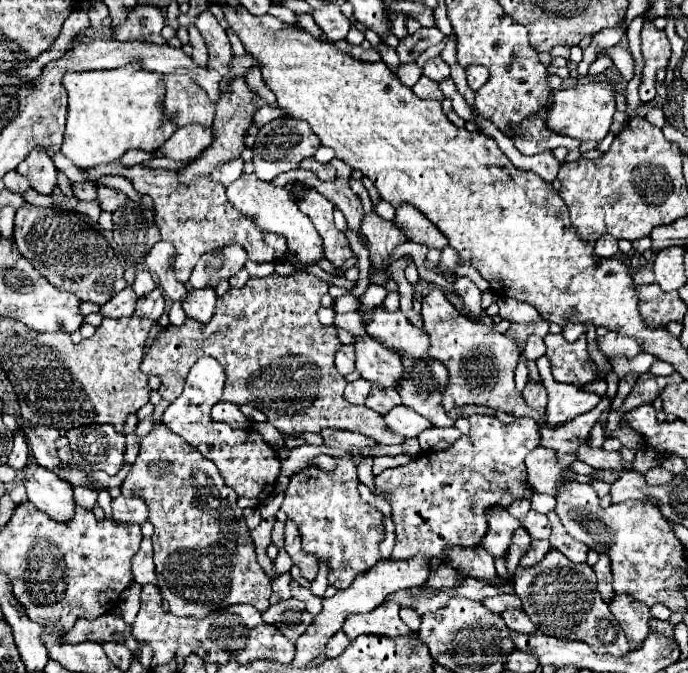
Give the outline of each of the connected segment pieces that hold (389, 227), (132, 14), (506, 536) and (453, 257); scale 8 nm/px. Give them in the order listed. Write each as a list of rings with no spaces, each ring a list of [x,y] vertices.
[[[376,211],[366,213],[360,223],[360,235],[370,247],[370,261],[380,267],[386,259],[390,259],[392,251],[400,245],[406,243],[404,233],[400,227],[396,227],[394,221],[382,219]]]
[[[134,5],[128,9],[128,17],[124,25],[112,27],[112,39],[116,41],[146,41],[164,45],[164,37],[160,35],[162,27],[166,25],[162,13],[154,5]]]
[[[492,507],[490,519],[488,519],[488,533],[482,539],[482,547],[492,555],[492,557],[504,557],[514,529],[520,527],[518,519],[512,519],[512,515],[504,507]]]
[[[448,245],[442,249],[442,259],[438,263],[438,269],[446,275],[454,275],[454,267],[456,267],[456,261],[458,261],[458,253]]]

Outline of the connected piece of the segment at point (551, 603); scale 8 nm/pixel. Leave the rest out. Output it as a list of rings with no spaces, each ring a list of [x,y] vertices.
[[[550,549],[538,565],[518,567],[514,571],[514,591],[516,587],[526,615],[540,631],[544,631],[544,635],[588,643],[596,653],[626,655],[630,651],[624,631],[620,631],[620,623],[612,619],[608,605],[600,599],[596,589],[596,575],[588,563],[572,563],[560,551]]]

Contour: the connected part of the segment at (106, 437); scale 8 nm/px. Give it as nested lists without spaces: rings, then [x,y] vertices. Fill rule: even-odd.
[[[82,425],[76,429],[70,429],[66,433],[72,453],[74,453],[74,465],[80,469],[92,473],[92,471],[104,471],[108,475],[116,475],[124,465],[124,441],[126,437],[122,433],[116,433],[112,425]]]

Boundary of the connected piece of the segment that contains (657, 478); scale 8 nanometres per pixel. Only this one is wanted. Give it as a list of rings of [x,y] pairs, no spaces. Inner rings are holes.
[[[656,465],[656,467],[652,467],[652,469],[646,471],[646,481],[648,481],[648,485],[670,483],[672,481],[672,473],[668,469],[664,469],[662,465]]]

